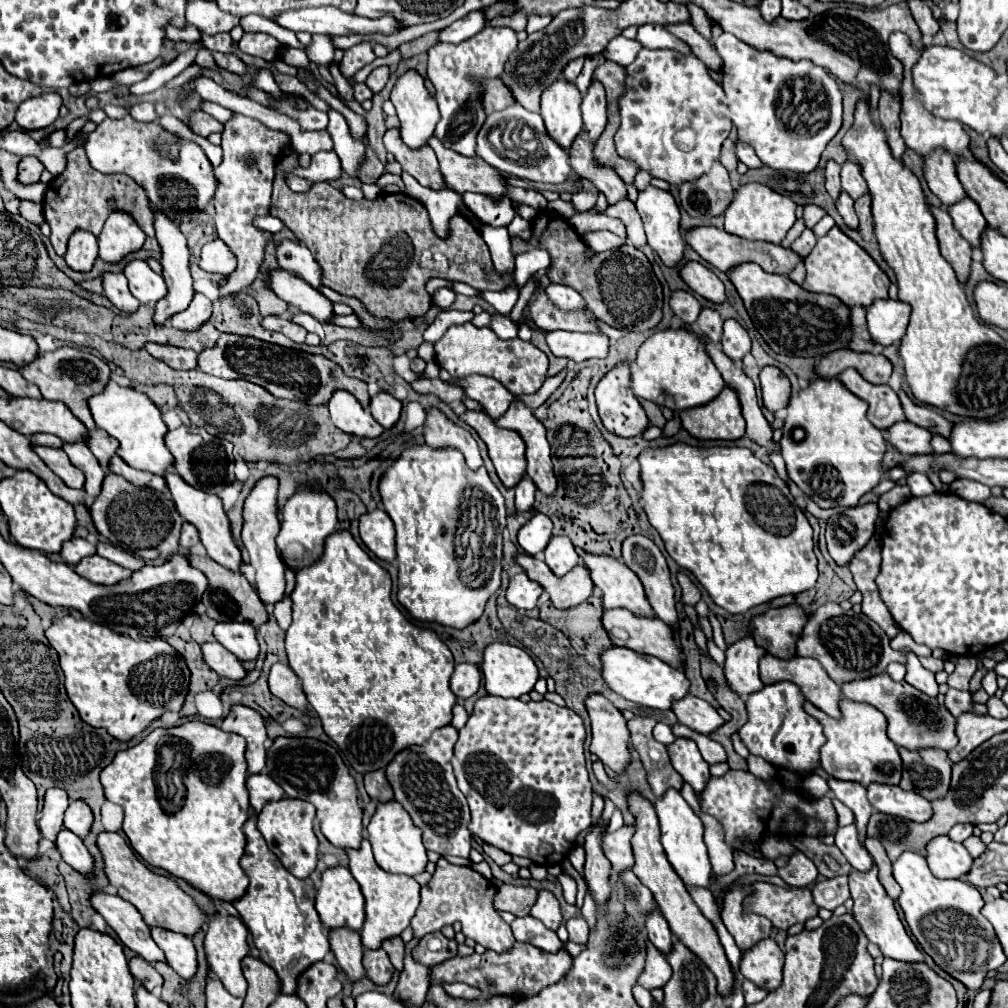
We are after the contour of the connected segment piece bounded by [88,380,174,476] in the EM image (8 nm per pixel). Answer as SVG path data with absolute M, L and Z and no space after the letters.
M110 380L102 394L92 396L88 400L88 406L94 416L96 426L106 430L112 438L116 438L120 442L118 456L126 464L130 464L136 470L146 470L146 472L152 472L158 476L164 476L174 466L172 454L168 452L168 448L164 444L168 426L164 424L158 406L146 394L136 392L134 388L124 388L124 386L116 384L114 380Z

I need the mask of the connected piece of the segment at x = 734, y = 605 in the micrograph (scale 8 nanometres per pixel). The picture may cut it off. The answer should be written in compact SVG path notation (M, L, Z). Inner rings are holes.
M676 442L664 448L646 448L638 456L644 512L664 540L666 552L680 566L690 570L706 588L712 600L732 614L750 610L784 594L798 594L816 584L818 568L814 556L812 526L770 464L758 460L752 450L738 446L690 446Z

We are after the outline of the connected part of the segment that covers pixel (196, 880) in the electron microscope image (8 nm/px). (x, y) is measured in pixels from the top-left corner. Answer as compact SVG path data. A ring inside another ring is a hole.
M188 720L188 722L184 722L184 724L180 724L180 726L174 726L174 728L170 728L170 730L168 730L168 728L156 728L156 730L152 730L152 732L150 732L150 734L148 734L148 736L146 736L146 738L144 738L144 740L142 740L142 742L138 742L138 744L136 744L136 746L132 746L132 748L128 748L128 750L122 750L122 752L118 752L118 754L116 754L116 756L114 756L114 760L112 760L112 764L108 764L108 768L104 768L104 772L100 772L100 782L102 782L102 786L104 786L104 794L106 794L106 798L108 798L108 800L110 800L110 802L114 802L114 804L120 804L120 806L122 806L122 808L124 808L124 826L122 826L122 830L124 830L124 834L126 834L126 836L128 836L128 840L130 840L130 846L132 846L132 848L134 848L134 850L136 850L136 852L138 852L138 854L140 854L140 856L142 856L142 858L144 858L144 860L146 860L146 862L148 862L148 864L150 864L150 866L154 866L154 868L162 868L162 870L166 870L166 872L168 872L168 874L172 874L172 876L178 876L178 878L184 878L184 880L186 880L186 882L188 882L188 884L192 884L192 886L194 886L194 888L198 888L198 890L202 890L202 892L206 892L206 894L208 894L208 896L214 896L214 898L220 898L220 900L228 900L228 902L232 902L232 900L236 900L236 898L240 898L240 896L242 896L242 894L244 894L244 892L246 892L246 888L248 888L248 878L246 878L246 874L244 874L244 870L242 870L242 868L240 868L240 864L238 864L238 862L240 862L240 858L242 858L242 854L244 854L244 844L246 844L246 836L244 836L244 832L242 832L242 824L244 824L244 822L246 822L246 820L248 820L248 812L250 812L250 802L248 802L248 796L246 796L246 778L248 778L248 770L246 770L246 760L244 760L244 750L246 750L246 742L244 742L244 738L242 738L242 736L236 736L236 734L232 734L232 732L224 732L224 730L220 730L220 728L216 728L216 726L212 726L212 724L206 724L206 722L200 722L200 720ZM170 730L192 730L192 754L196 754L196 758L192 758L192 760L194 760L194 766L192 766L192 774L190 774L190 778L188 778L188 783L184 783L184 786L185 786L185 788L186 788L186 792L185 792L185 800L184 800L184 806L182 806L182 808L180 808L180 810L178 810L178 812L174 812L174 814L168 814L168 812L166 812L166 810L162 810L162 806L160 806L160 802L158 802L158 796L156 796L156 784L154 784L154 766L156 766L156 760L158 760L158 750L160 750L160 746L162 746L162 744L164 744L164 742L168 742L168 738L172 738L172 736L170 736ZM212 760L214 760L214 764L218 764L218 762L220 762L220 770L222 770L222 776L220 776L220 780L218 780L218 782L208 782L208 780L206 780L206 778L204 778L204 776L202 776L202 770L204 770L204 768L206 768L206 766L208 766L208 764L210 764L210 762L212 762Z

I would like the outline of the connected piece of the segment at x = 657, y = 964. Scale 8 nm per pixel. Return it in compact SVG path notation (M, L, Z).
M646 940L646 964L644 972L638 978L638 984L652 990L652 988L662 988L670 980L670 964L666 962L666 956L662 956L650 940Z

